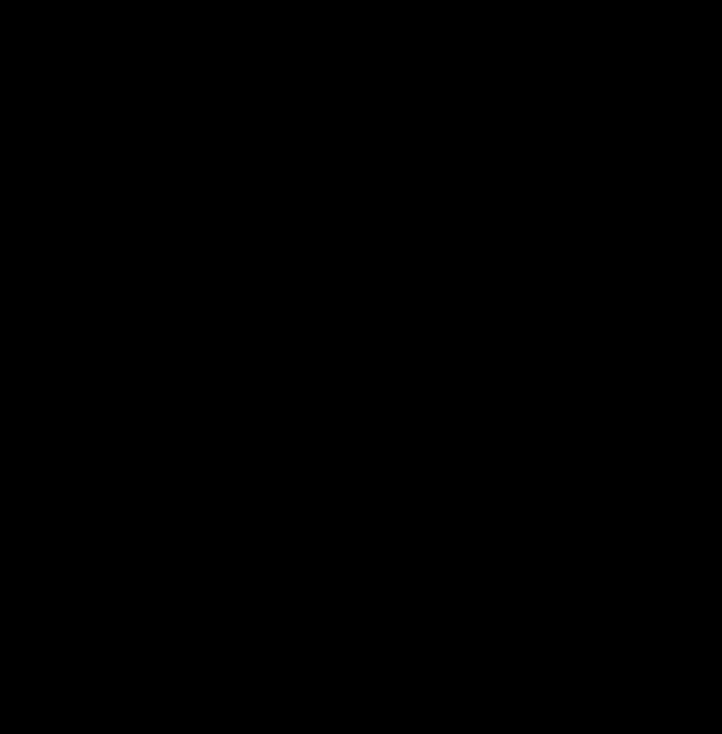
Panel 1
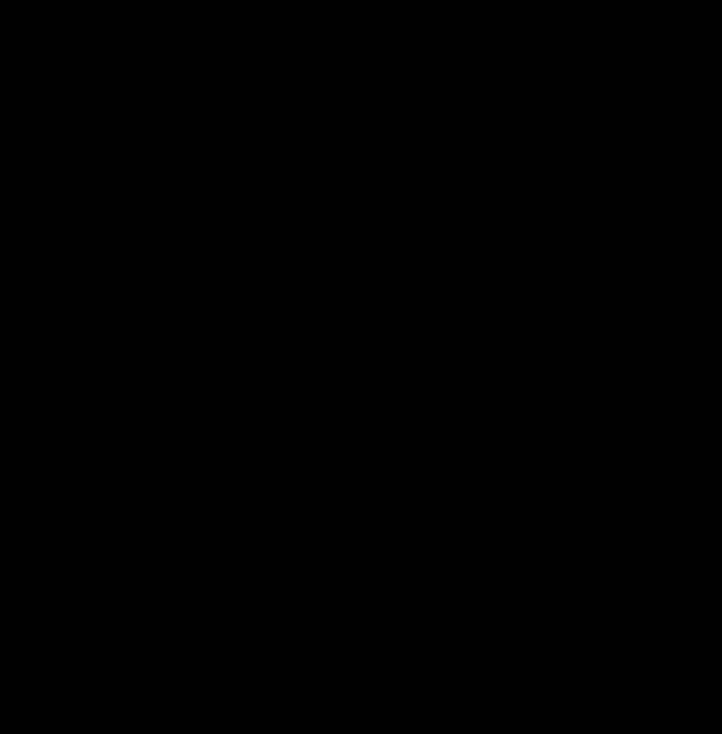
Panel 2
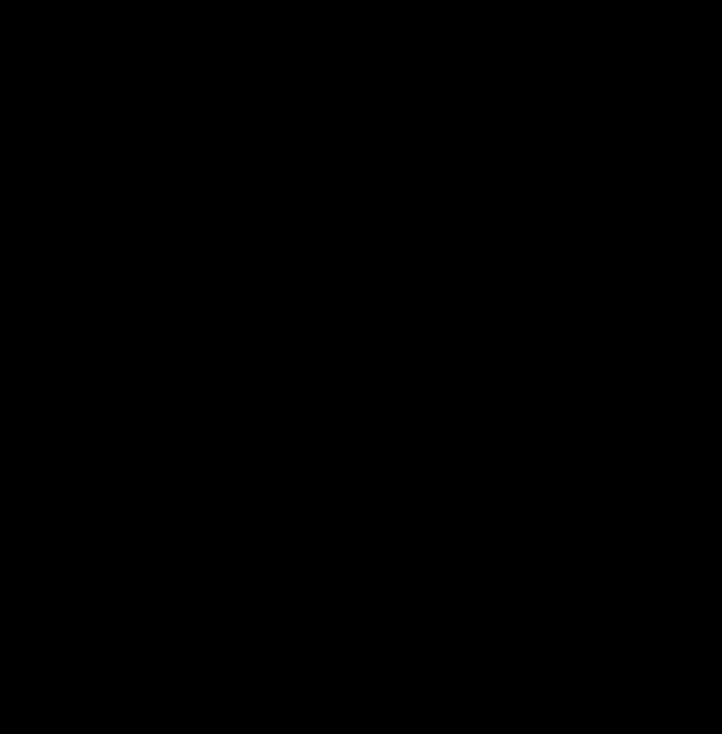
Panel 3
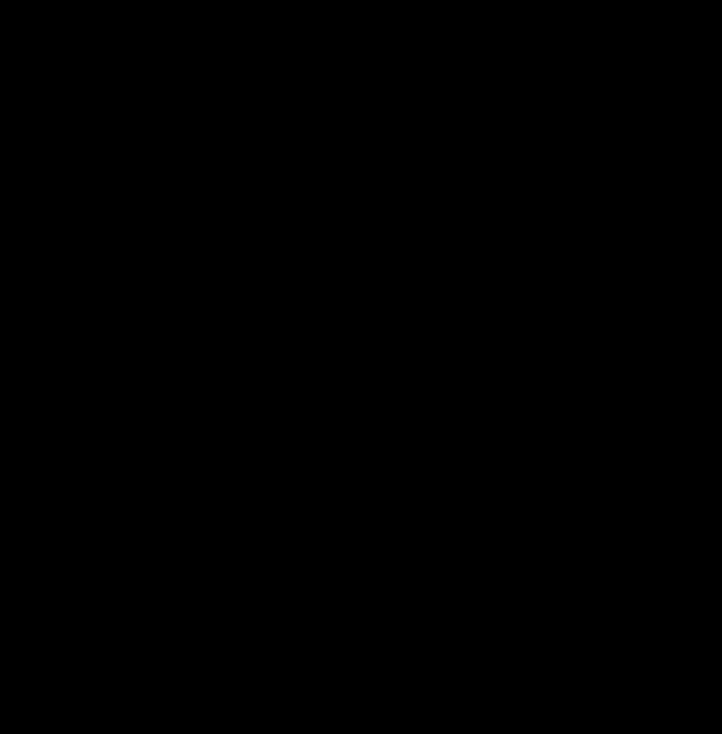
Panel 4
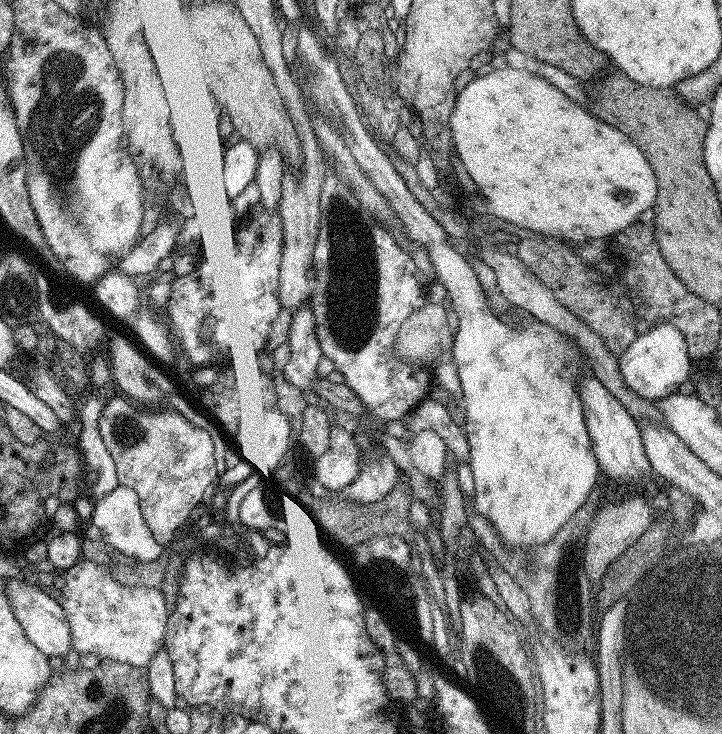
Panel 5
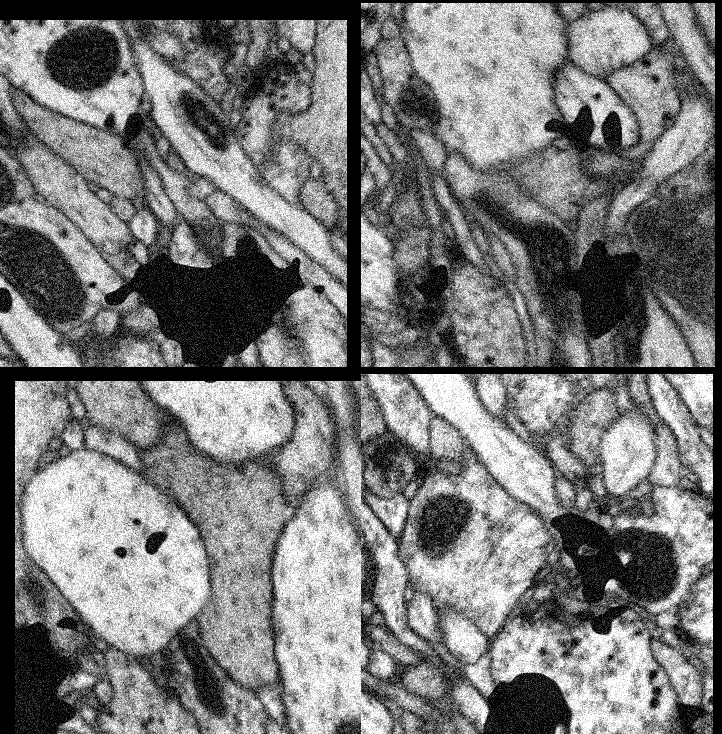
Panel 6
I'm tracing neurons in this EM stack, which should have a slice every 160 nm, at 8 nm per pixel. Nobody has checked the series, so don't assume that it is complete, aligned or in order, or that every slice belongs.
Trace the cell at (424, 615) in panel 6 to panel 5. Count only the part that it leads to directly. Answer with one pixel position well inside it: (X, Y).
(100, 460)

